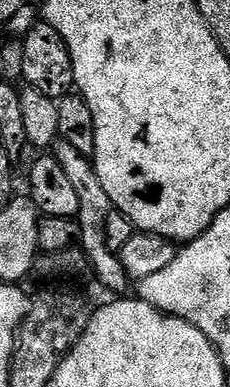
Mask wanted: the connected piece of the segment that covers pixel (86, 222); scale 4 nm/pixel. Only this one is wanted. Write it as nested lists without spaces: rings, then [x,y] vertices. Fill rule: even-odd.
[[[61,140],[55,142],[53,156],[57,160],[57,164],[61,164],[61,168],[65,171],[65,177],[71,181],[77,196],[77,204],[79,205],[77,242],[81,247],[82,257],[85,262],[91,265],[96,280],[105,289],[112,290],[115,293],[112,295],[122,295],[126,291],[123,289],[129,286],[129,279],[125,268],[119,262],[119,255],[112,252],[109,244],[105,244],[105,220],[107,215],[112,213],[113,207],[105,188],[101,188],[101,180],[95,171],[95,163],[92,159],[81,156],[81,152],[76,152],[70,144],[65,144]]]

